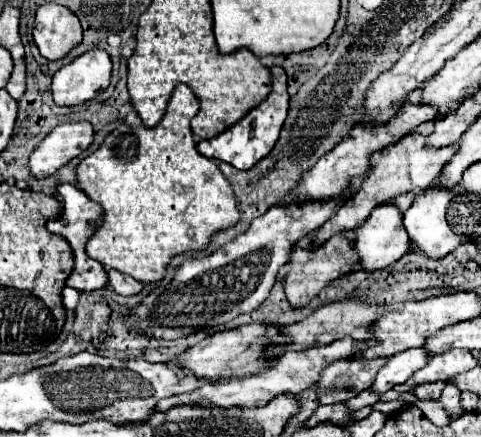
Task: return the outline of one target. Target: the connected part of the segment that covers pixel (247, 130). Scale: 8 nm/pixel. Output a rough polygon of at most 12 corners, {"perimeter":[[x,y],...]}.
{"perimeter":[[286,72],[272,92],[216,138],[202,156],[248,170],[272,150],[286,120]]}

